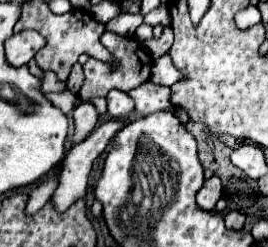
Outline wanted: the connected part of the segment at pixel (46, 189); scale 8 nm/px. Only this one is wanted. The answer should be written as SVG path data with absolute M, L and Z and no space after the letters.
M56 174L49 175L50 176L47 176L38 187L31 191L25 208L26 214L35 214L50 200L53 195L58 185L58 176Z

